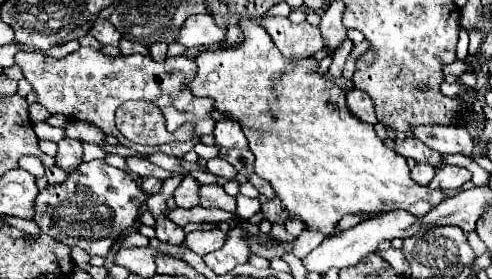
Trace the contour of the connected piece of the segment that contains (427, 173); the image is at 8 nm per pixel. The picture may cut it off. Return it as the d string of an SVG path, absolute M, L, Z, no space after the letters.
M416 165L412 171L410 171L410 177L418 183L418 185L428 185L434 177L434 167L432 165Z

